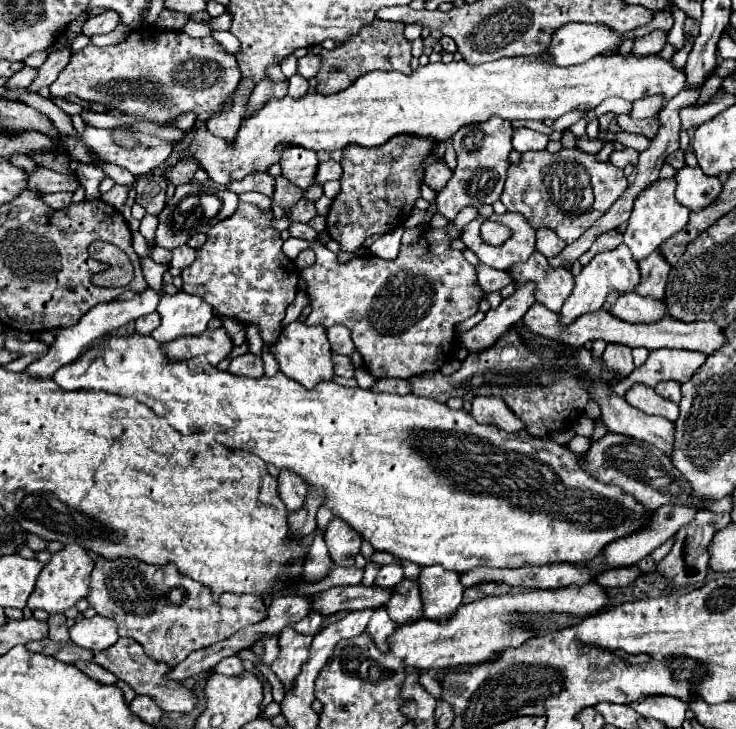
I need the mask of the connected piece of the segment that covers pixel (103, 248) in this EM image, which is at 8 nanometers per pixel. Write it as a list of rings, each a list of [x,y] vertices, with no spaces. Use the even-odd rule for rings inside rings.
[[[99,243],[89,247],[89,255],[107,265],[105,271],[93,275],[91,281],[99,287],[125,287],[133,279],[133,265],[127,255],[121,253],[115,245]]]

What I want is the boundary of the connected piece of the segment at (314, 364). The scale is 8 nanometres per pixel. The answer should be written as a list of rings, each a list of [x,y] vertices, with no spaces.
[[[301,319],[289,323],[275,345],[271,347],[271,353],[275,355],[281,373],[291,377],[293,381],[305,385],[305,387],[315,387],[319,381],[331,381],[333,379],[333,365],[331,365],[331,349],[327,341],[327,329],[321,325],[305,325]]]

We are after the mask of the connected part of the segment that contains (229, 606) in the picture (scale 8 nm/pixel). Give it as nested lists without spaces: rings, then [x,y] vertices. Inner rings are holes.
[[[97,557],[89,587],[89,605],[99,615],[113,617],[121,637],[135,639],[149,657],[171,667],[181,663],[189,653],[229,639],[239,629],[263,621],[267,613],[267,607],[259,597],[223,593],[213,601],[211,591],[205,585],[181,575],[175,565],[147,565],[127,557]]]

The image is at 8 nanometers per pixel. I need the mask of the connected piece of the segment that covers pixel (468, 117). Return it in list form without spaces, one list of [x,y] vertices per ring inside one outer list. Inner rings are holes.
[[[597,55],[585,63],[569,65],[569,67],[549,65],[541,61],[541,57],[511,57],[511,59],[499,59],[493,63],[481,63],[481,65],[469,65],[467,61],[451,61],[451,63],[439,61],[439,63],[429,63],[425,67],[419,67],[409,75],[403,75],[397,71],[369,71],[361,75],[357,81],[353,81],[347,89],[333,95],[307,93],[301,99],[293,99],[289,95],[283,99],[271,97],[259,111],[243,117],[241,127],[233,141],[213,135],[207,129],[207,121],[201,117],[193,127],[191,143],[179,153],[179,161],[193,159],[199,165],[199,169],[207,171],[213,183],[229,185],[231,181],[243,179],[251,173],[269,171],[271,165],[281,161],[281,151],[277,149],[279,145],[297,145],[313,151],[321,151],[321,149],[335,151],[335,149],[345,149],[347,145],[379,147],[395,135],[415,135],[421,139],[431,137],[433,141],[447,141],[463,125],[481,123],[493,115],[499,115],[507,121],[559,119],[561,115],[575,109],[595,109],[607,97],[623,97],[633,103],[637,99],[661,93],[665,95],[665,101],[669,101],[681,89],[685,89],[685,85],[687,85],[685,73],[673,69],[671,61],[663,61],[659,55],[653,55],[653,57],[629,55],[627,59],[623,59],[621,55],[611,55],[611,57]]]

